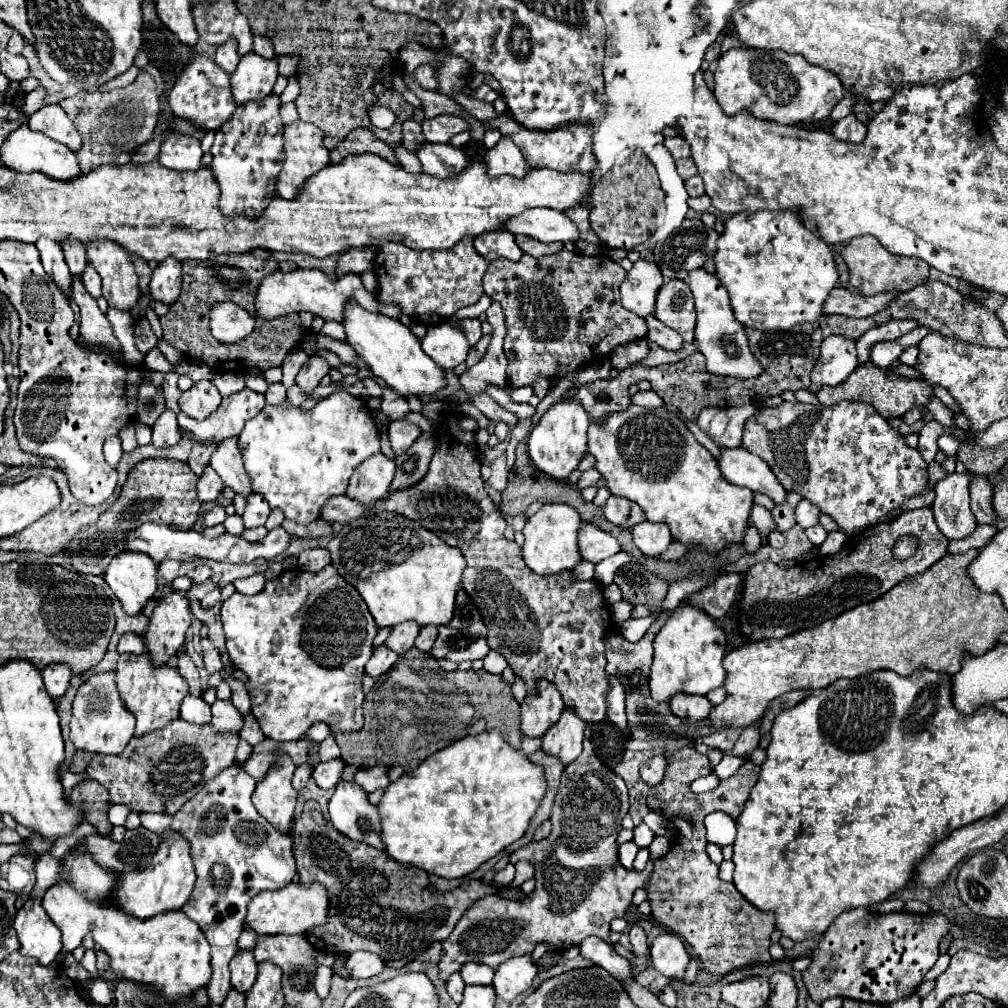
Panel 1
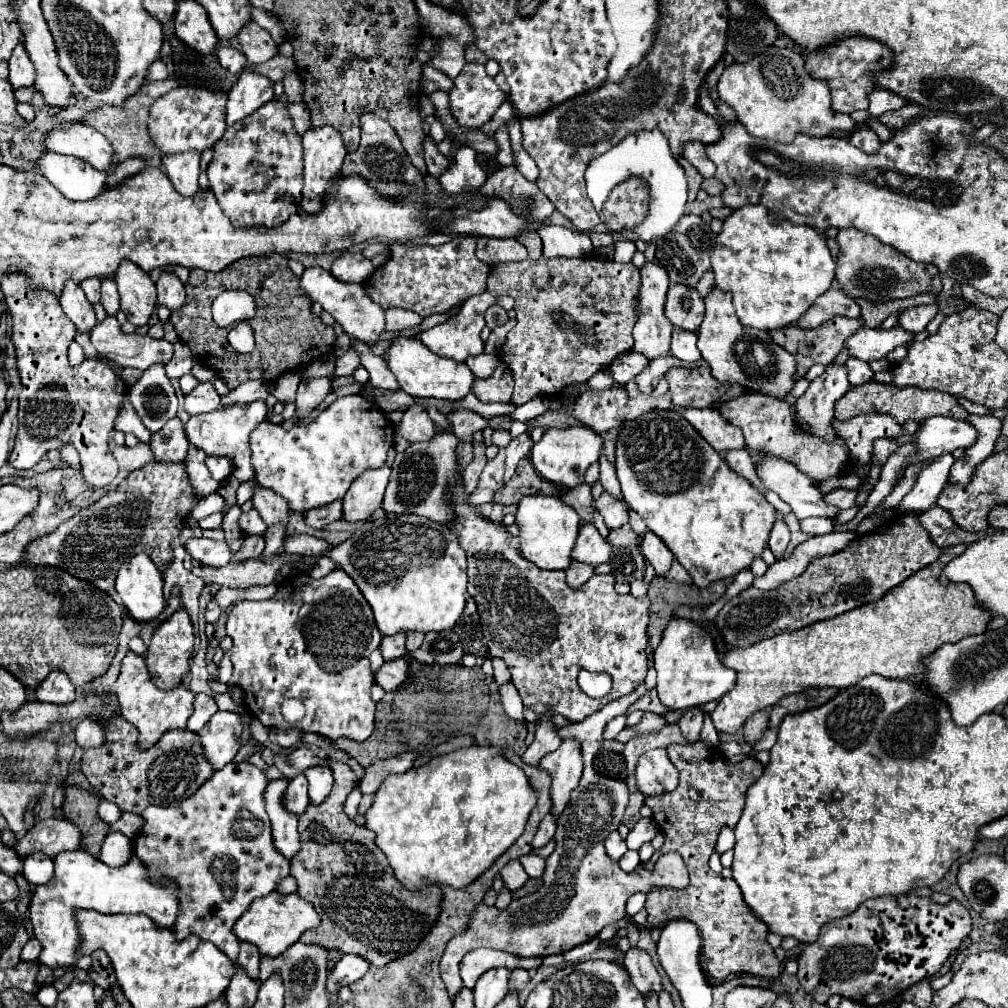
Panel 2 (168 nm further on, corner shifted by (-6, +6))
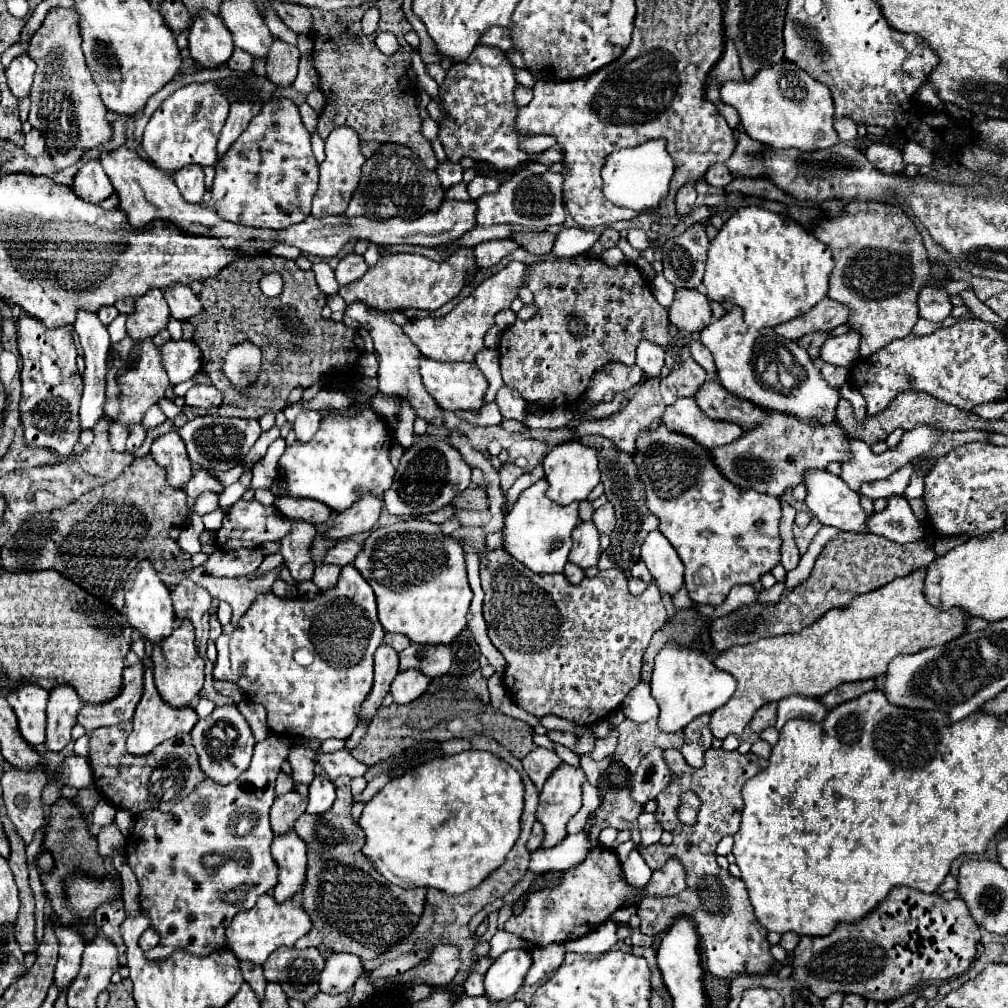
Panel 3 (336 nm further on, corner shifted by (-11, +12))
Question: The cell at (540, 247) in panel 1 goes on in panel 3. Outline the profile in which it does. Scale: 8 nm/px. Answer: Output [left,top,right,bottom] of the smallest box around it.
[513,231,555,255]

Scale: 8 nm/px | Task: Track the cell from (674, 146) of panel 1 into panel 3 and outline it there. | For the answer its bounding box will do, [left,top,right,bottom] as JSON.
[705,163,733,187]

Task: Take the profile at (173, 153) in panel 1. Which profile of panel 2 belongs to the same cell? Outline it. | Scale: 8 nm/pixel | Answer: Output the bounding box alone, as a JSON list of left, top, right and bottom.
[162,151,200,197]

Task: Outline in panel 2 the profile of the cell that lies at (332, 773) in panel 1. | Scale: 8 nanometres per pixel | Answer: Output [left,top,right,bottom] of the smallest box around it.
[304,767,332,805]

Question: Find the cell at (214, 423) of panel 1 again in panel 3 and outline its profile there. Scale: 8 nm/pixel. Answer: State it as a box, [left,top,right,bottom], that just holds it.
[179,417,261,471]

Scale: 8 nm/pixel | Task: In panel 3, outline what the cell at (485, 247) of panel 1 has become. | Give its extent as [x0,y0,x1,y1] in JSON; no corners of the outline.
[473,239,519,267]

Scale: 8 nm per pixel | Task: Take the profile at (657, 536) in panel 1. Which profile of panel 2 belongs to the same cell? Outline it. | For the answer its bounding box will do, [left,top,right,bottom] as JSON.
[642,531,674,577]

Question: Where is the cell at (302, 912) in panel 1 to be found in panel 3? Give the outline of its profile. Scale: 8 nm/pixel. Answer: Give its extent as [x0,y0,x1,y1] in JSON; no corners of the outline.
[227,895,313,965]

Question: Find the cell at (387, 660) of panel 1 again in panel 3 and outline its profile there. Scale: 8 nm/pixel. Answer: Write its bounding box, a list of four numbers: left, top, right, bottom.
[391,669,429,703]

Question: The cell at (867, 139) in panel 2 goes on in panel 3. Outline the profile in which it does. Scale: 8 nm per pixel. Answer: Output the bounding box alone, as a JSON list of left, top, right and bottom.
[865,141,905,171]

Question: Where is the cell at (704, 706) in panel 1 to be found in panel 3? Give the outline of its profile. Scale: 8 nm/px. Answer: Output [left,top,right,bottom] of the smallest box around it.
[681,715,713,767]

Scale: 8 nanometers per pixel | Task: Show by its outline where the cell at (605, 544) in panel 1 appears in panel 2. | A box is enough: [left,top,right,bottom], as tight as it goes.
[572,523,612,565]

